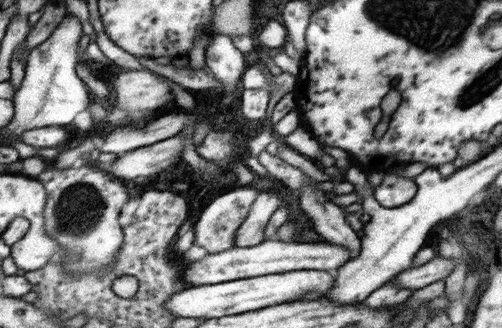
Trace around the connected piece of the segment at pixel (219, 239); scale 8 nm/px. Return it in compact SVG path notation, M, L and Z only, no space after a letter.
M238 185L235 189L220 194L211 200L200 213L197 221L191 226L193 228L192 243L203 247L209 254L219 253L235 246L235 243L233 243L235 230L245 220L249 206L257 197L258 192L250 185Z

